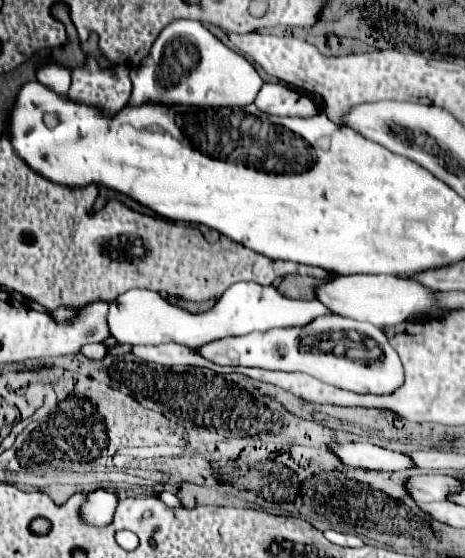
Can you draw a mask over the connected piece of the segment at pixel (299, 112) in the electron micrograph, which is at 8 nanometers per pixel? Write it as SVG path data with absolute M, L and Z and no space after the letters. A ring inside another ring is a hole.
M264 83L254 105L260 111L282 117L314 117L320 113L320 107L312 97L288 89L282 83Z

